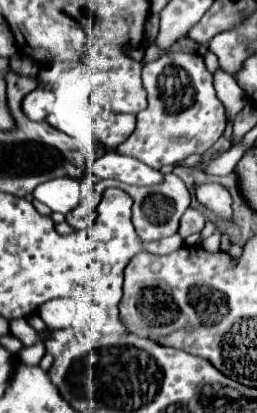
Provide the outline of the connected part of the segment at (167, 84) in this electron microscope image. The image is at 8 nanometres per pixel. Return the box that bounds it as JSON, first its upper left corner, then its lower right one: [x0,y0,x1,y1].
[117,53,225,169]

